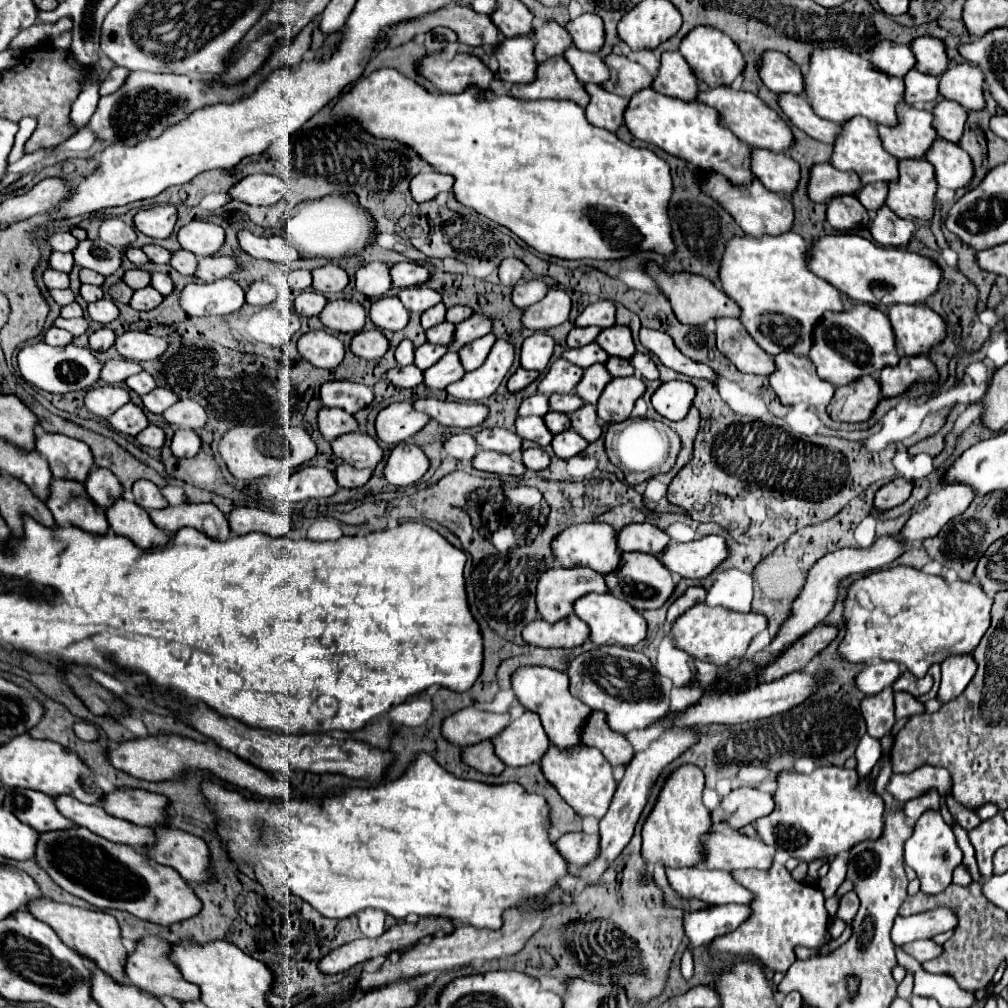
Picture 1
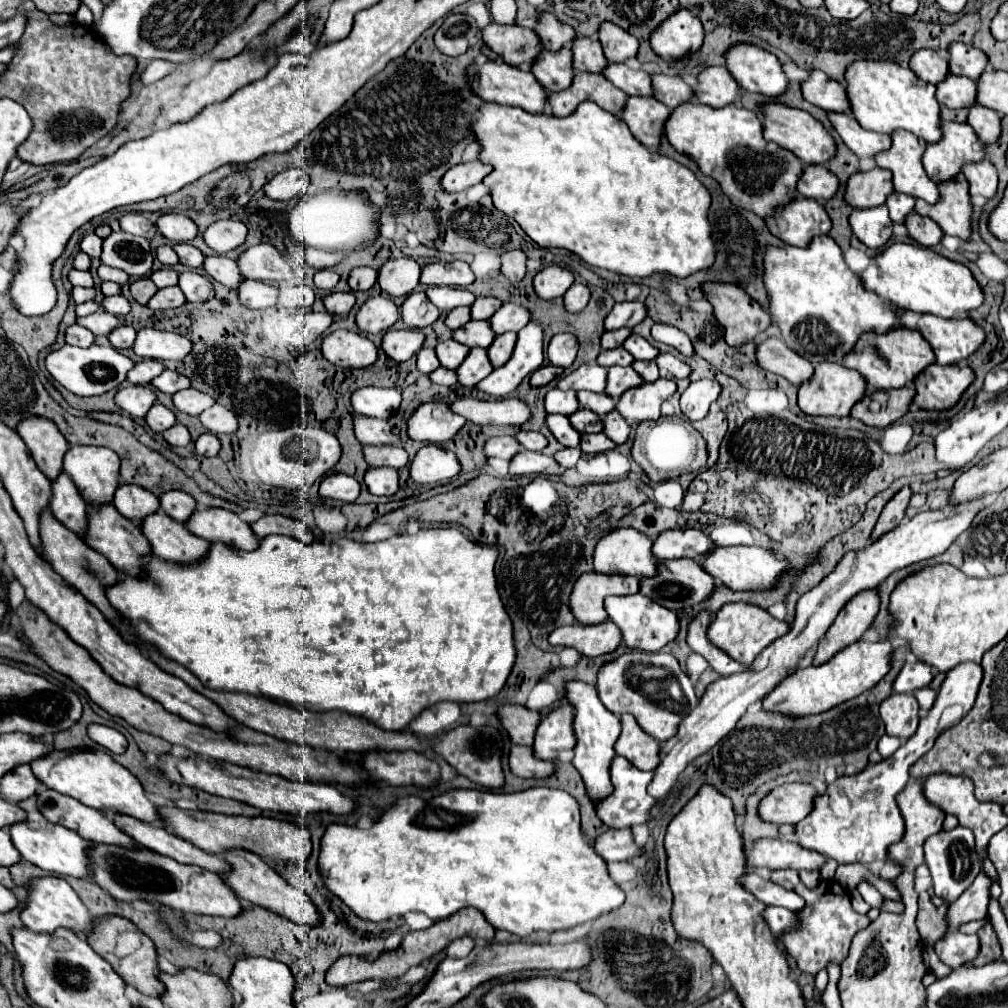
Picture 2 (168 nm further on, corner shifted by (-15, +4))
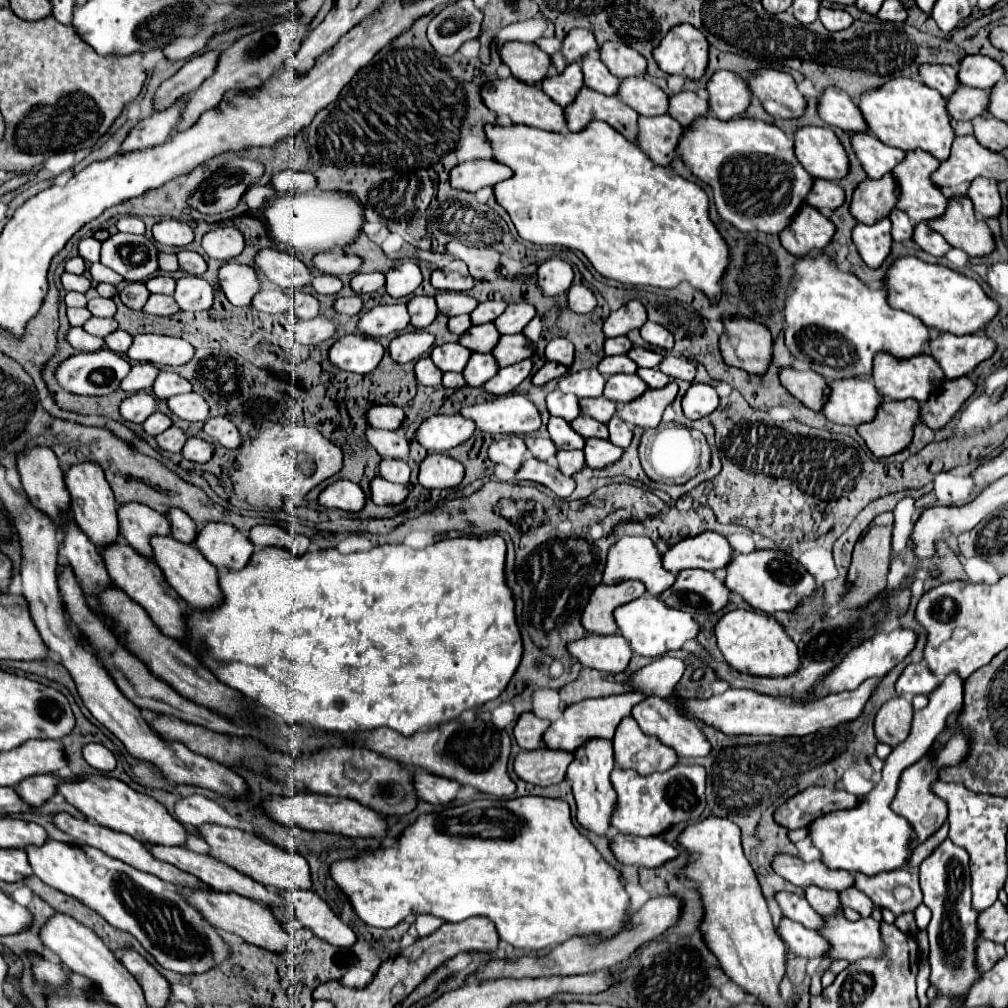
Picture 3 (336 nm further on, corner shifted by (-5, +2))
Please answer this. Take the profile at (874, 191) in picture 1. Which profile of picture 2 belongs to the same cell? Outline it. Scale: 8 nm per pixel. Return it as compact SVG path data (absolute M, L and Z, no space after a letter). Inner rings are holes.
M893 192L893 194L887 198L885 204L887 204L889 212L891 212L891 220L897 222L897 224L903 224L905 218L907 218L907 214L911 214L913 208L915 208L915 198L903 196L903 194L899 194L899 192Z

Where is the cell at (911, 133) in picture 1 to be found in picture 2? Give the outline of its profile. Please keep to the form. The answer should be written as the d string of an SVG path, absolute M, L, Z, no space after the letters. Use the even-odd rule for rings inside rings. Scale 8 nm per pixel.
M943 122L943 138L937 144L927 144L923 154L923 166L929 178L947 182L961 174L967 162L981 162L985 158L985 144L975 150L975 142L979 138L969 124Z

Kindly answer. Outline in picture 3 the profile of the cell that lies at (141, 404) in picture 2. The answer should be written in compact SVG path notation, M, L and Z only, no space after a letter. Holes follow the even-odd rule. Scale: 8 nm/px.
M135 392L135 394L129 394L121 406L121 416L123 420L129 420L129 422L137 422L137 424L143 424L147 420L147 416L151 416L155 412L155 396L147 394L147 392Z

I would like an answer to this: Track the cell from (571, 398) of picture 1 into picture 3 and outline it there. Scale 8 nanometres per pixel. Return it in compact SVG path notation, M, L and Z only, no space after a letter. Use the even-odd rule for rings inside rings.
M599 396L599 398L581 398L579 408L581 408L583 416L595 418L597 422L603 422L603 424L607 424L609 418L615 414L615 402L603 398L603 396Z

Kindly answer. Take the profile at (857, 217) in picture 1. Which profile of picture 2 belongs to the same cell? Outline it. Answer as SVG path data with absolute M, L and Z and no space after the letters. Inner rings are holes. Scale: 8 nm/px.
M885 206L869 210L853 210L849 222L853 234L871 250L883 248L893 234L893 224Z

